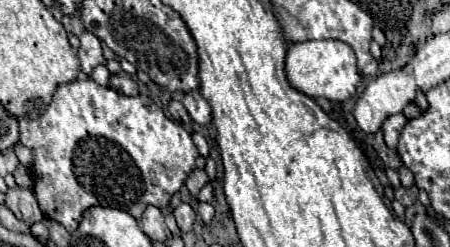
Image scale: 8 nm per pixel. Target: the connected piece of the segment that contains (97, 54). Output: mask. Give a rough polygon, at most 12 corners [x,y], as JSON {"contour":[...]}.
{"contour":[[91,33],[79,35],[81,69],[91,71],[105,63],[101,41]]}

